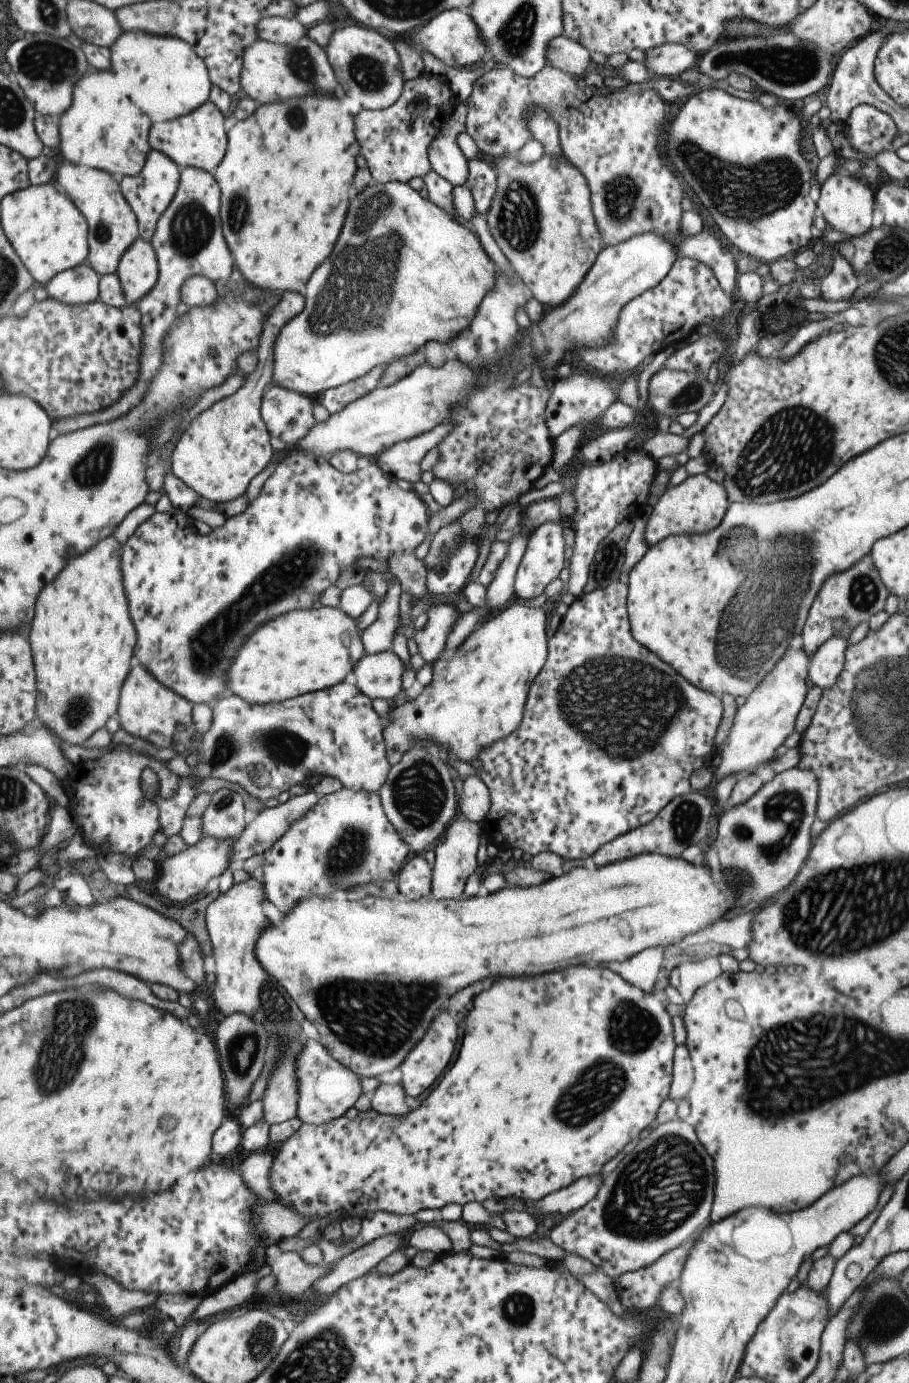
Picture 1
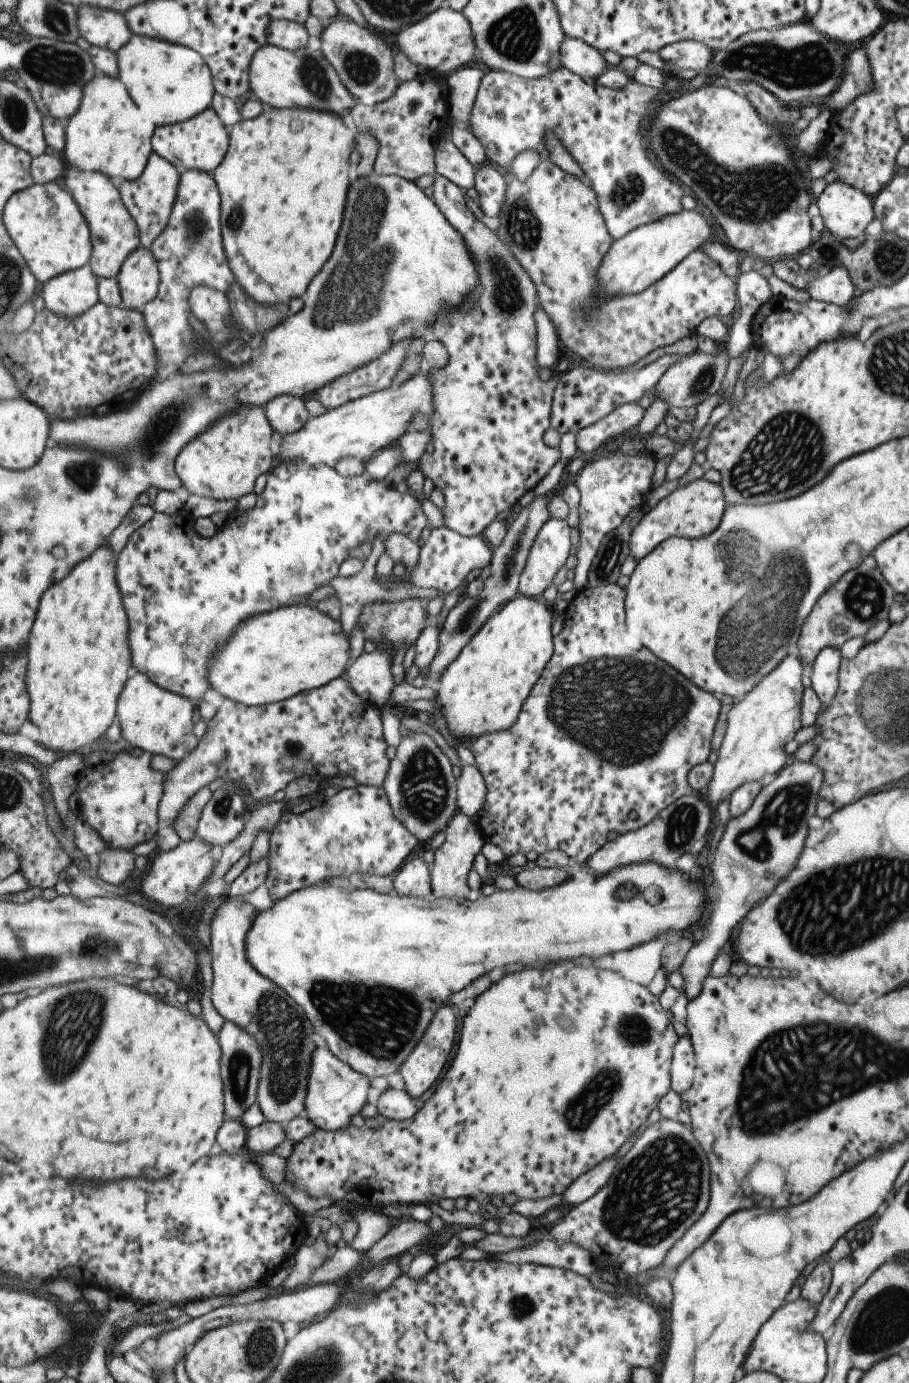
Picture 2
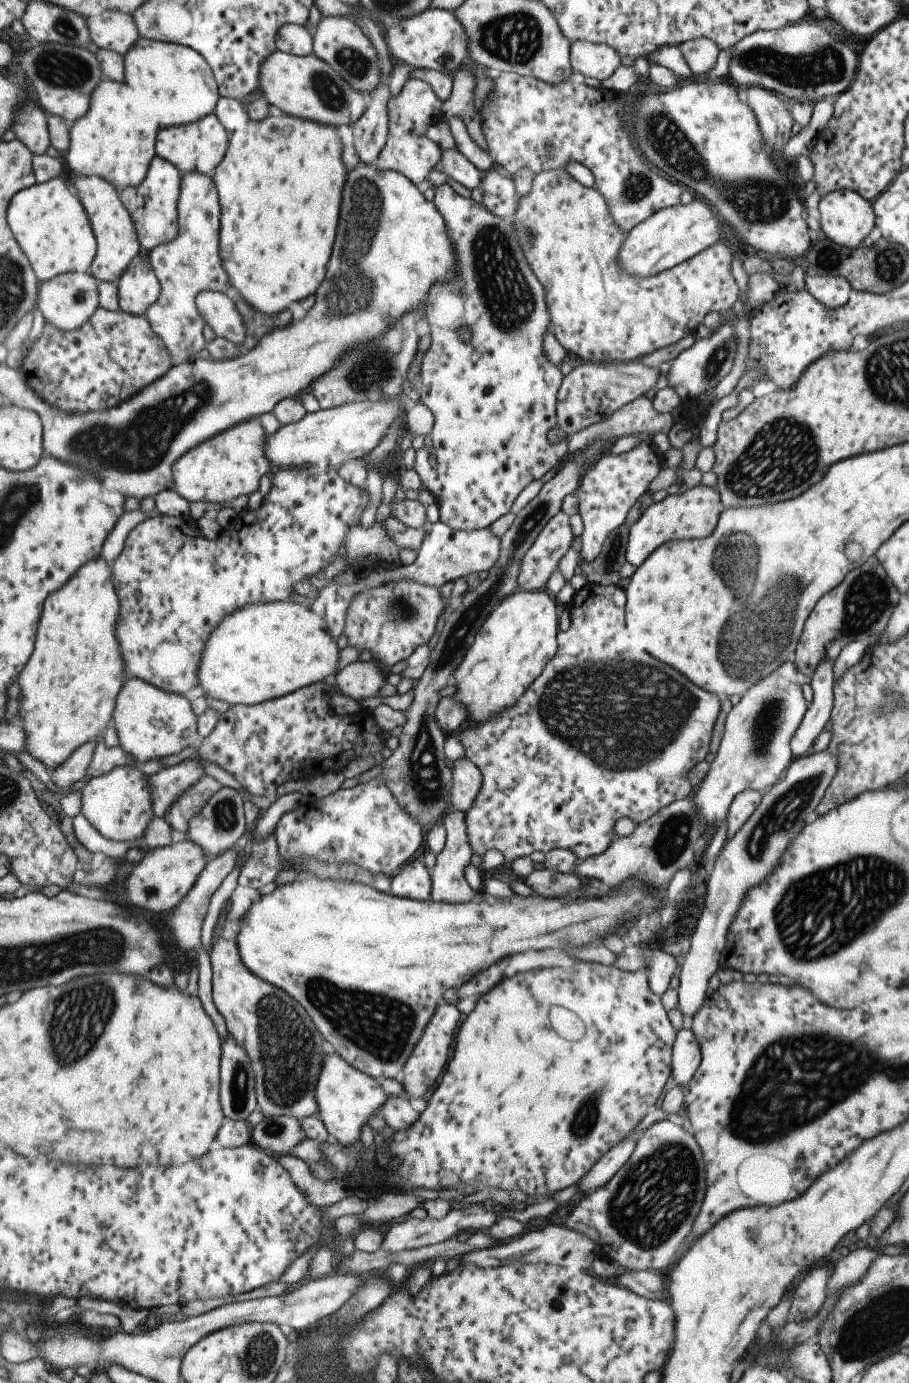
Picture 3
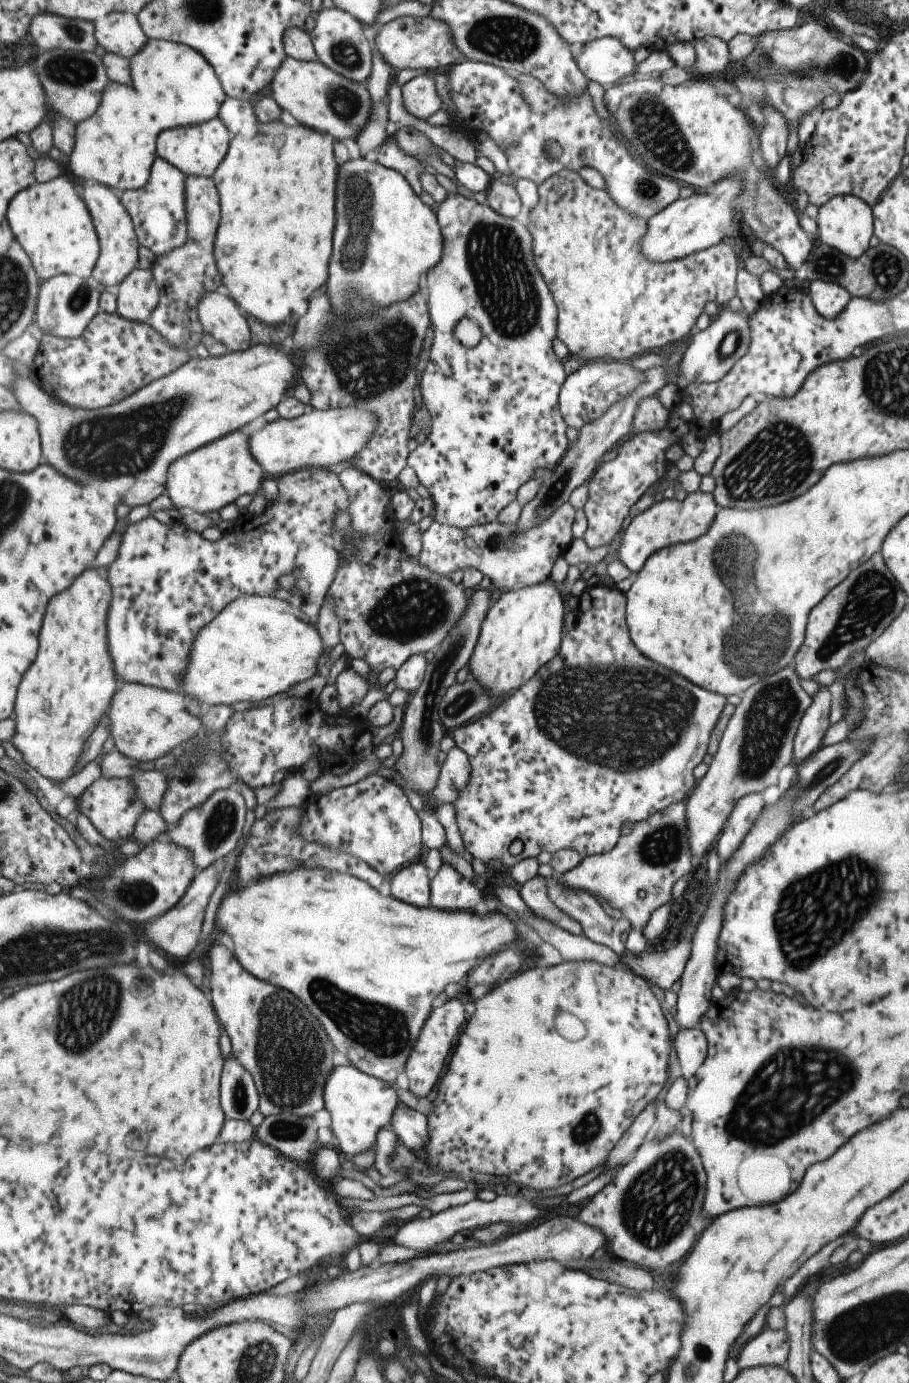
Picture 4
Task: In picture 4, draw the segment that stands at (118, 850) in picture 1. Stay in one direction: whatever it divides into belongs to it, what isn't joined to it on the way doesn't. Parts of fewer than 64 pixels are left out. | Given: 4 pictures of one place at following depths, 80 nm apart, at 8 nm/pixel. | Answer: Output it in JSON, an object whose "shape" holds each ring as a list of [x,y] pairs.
{"shape":[[[100,776],[78,798],[80,798],[82,805],[82,812],[91,819],[95,828],[103,836],[116,843],[133,838],[138,822],[148,810],[138,795],[138,788],[129,777],[109,778]]]}

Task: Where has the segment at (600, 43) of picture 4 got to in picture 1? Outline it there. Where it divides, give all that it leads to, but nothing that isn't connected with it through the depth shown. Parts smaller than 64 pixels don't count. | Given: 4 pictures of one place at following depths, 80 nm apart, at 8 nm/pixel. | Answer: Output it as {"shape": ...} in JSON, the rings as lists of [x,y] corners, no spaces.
{"shape":[[[562,34],[546,42],[546,64],[576,78],[589,66],[589,51]]]}

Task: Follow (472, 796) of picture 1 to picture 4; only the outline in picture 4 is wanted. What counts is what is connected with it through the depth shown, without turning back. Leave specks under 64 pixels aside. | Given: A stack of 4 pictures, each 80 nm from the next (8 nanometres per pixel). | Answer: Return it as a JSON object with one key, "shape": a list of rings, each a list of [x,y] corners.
{"shape":[[[456,746],[445,753],[445,761],[440,766],[436,787],[430,796],[441,803],[454,804],[467,786],[471,767],[466,754]]]}

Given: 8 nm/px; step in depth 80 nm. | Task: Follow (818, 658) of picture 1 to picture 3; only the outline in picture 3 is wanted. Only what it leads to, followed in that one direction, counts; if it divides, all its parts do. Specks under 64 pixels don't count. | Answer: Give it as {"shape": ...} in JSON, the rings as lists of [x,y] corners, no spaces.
{"shape":[[[827,659],[819,661],[813,674],[808,678],[812,690],[812,702],[806,708],[797,730],[788,742],[789,751],[795,759],[809,754],[812,742],[821,733],[827,720],[830,720],[834,701],[833,665],[834,663]]]}

